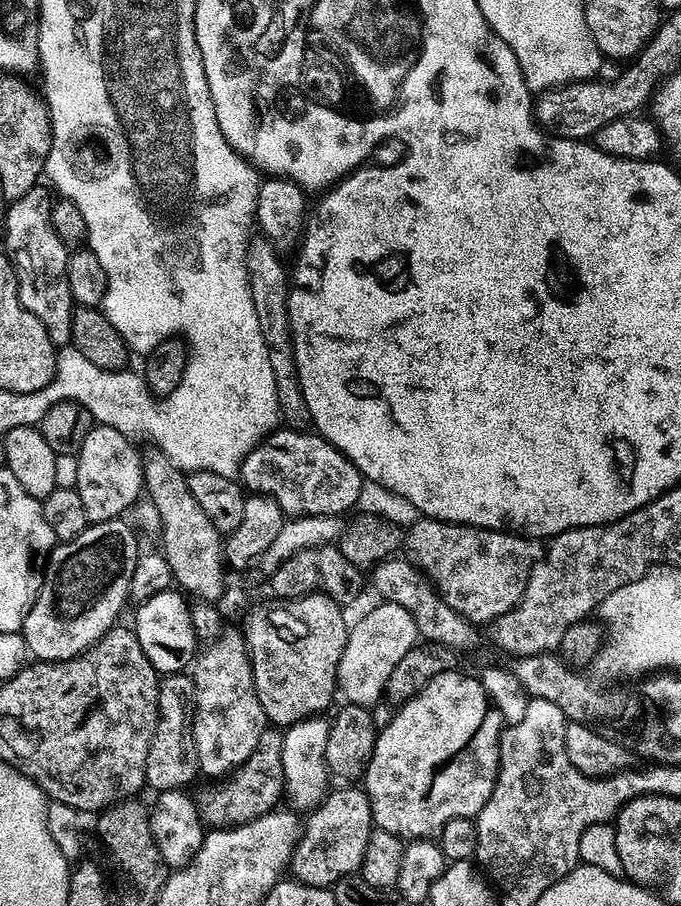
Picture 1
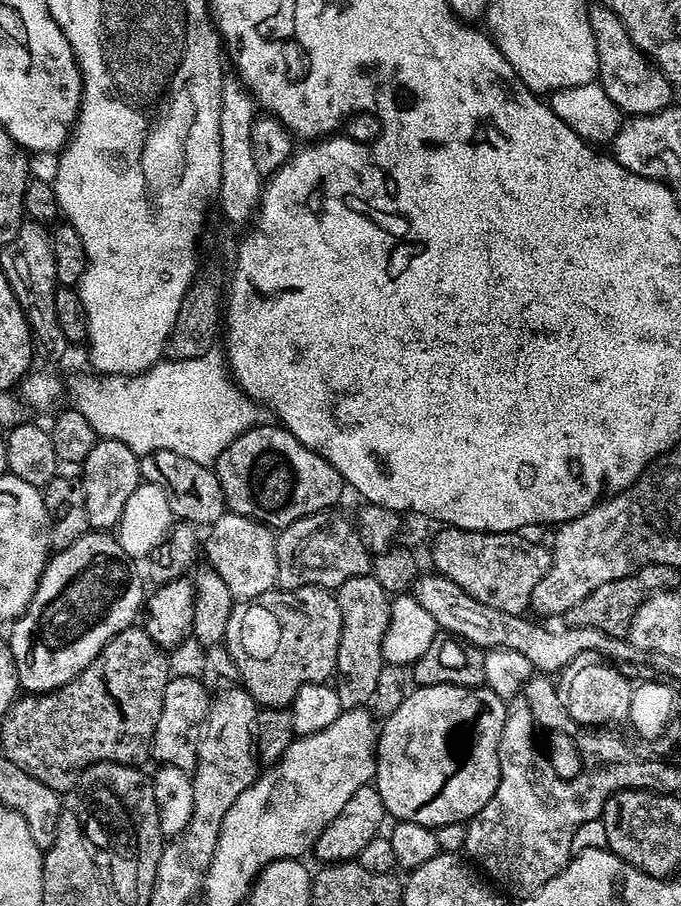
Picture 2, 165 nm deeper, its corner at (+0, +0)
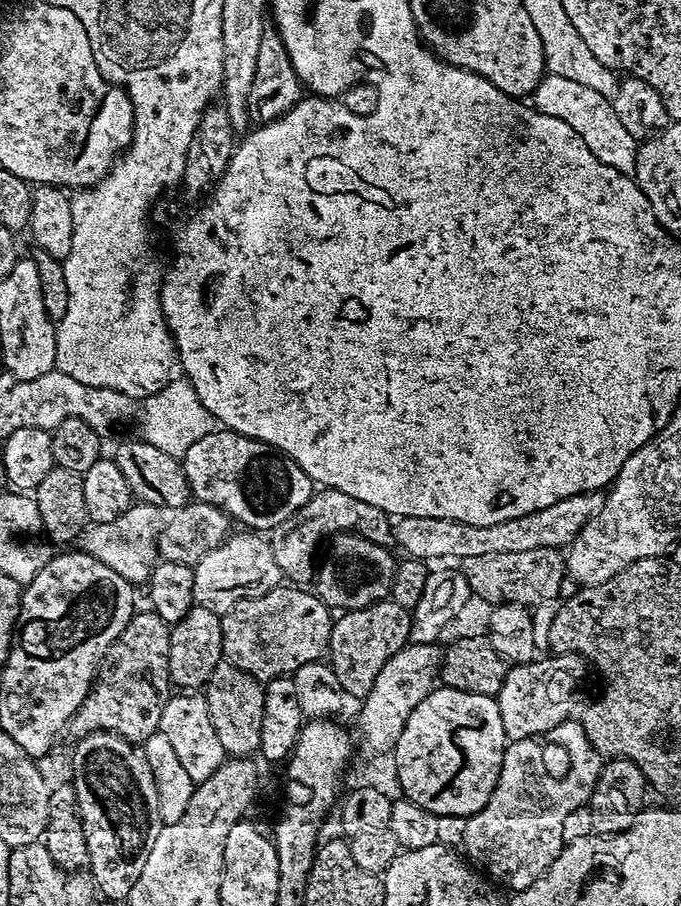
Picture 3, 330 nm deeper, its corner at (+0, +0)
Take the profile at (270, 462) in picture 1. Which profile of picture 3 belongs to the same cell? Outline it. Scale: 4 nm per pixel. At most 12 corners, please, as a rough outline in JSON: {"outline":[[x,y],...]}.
{"outline":[[227,430],[182,457],[201,504],[271,530],[311,498],[285,452]]}

